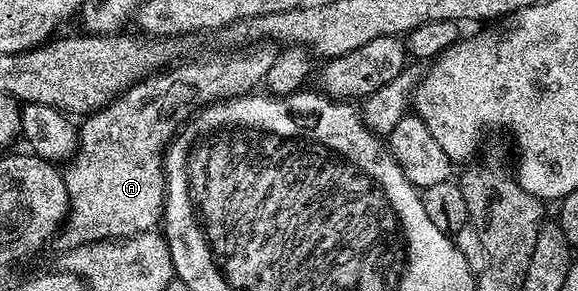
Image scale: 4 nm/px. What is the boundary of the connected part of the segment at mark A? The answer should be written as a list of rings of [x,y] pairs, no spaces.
[[[256,44],[243,52],[220,53],[224,54],[218,55],[217,58],[196,58],[193,62],[180,60],[163,70],[158,70],[155,74],[150,74],[147,78],[143,78],[141,82],[135,82],[128,90],[119,94],[109,106],[103,106],[101,110],[96,110],[94,113],[87,115],[81,121],[84,123],[79,123],[79,142],[76,152],[66,162],[68,170],[65,169],[63,171],[66,192],[68,193],[68,217],[64,219],[64,225],[58,231],[58,242],[61,242],[62,247],[71,248],[78,245],[88,245],[91,242],[134,238],[138,233],[155,230],[161,225],[164,216],[164,152],[168,149],[169,142],[176,137],[184,123],[191,119],[194,112],[205,106],[212,105],[213,102],[218,102],[225,98],[239,98],[242,94],[249,94],[255,91],[263,83],[266,71],[273,66],[278,50],[272,44]]]

